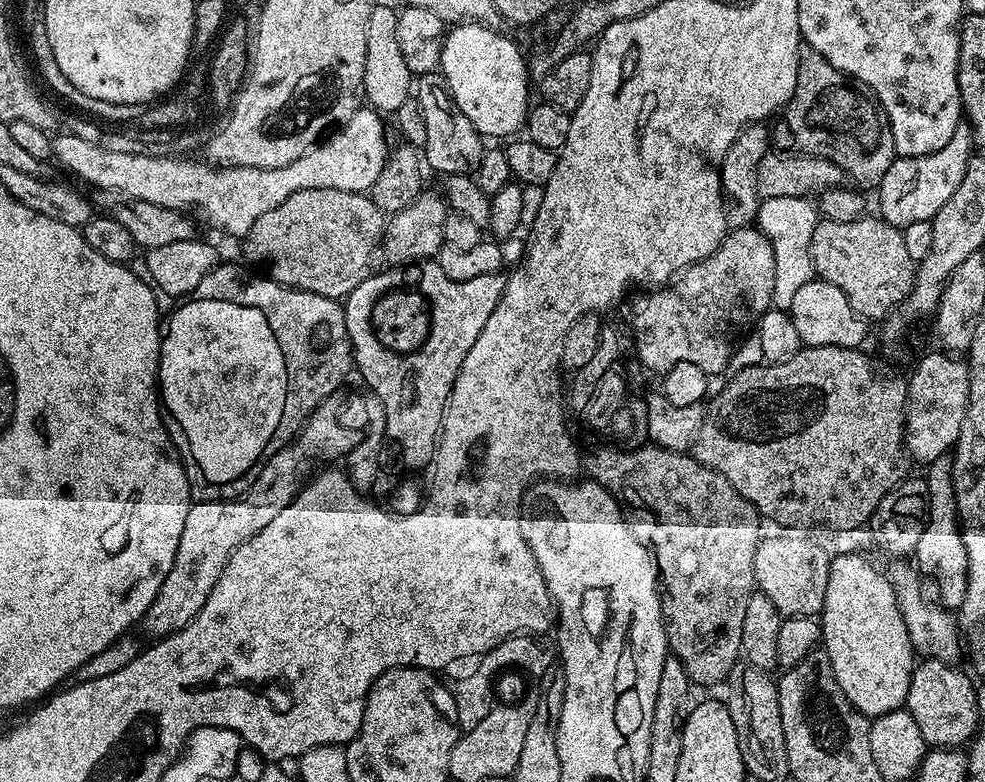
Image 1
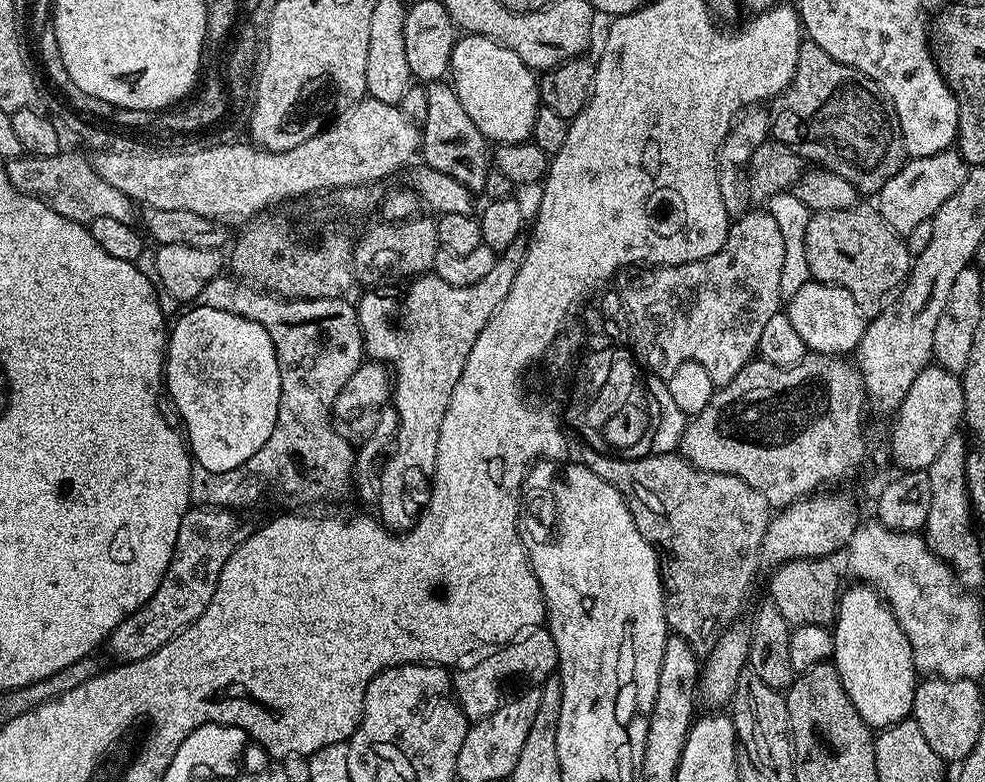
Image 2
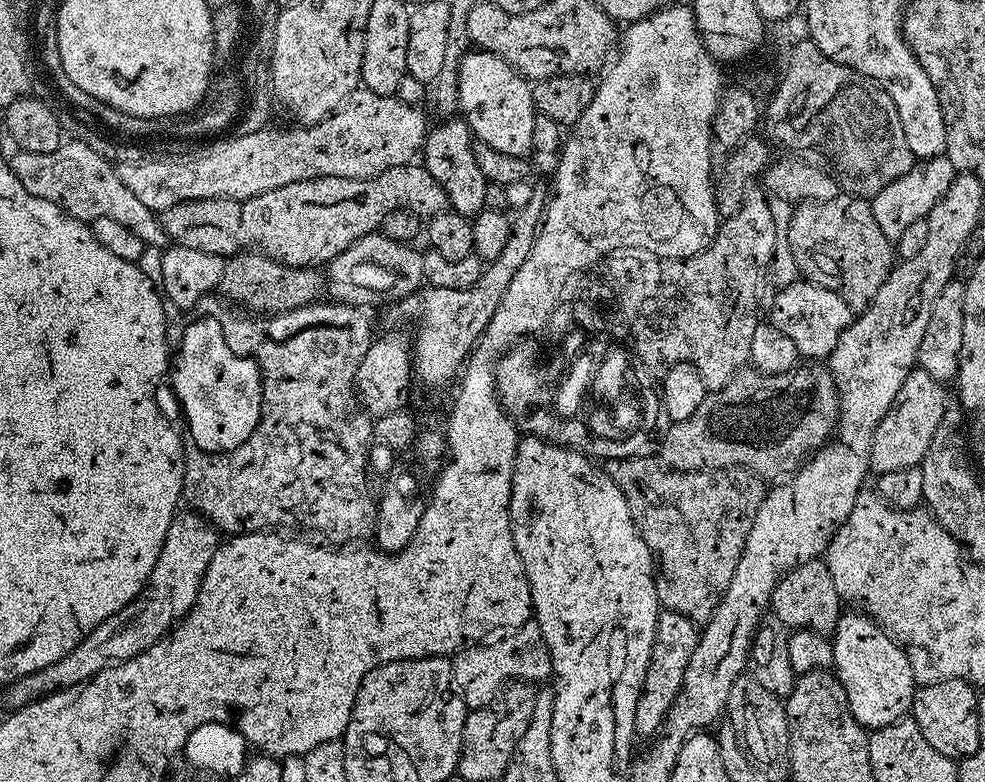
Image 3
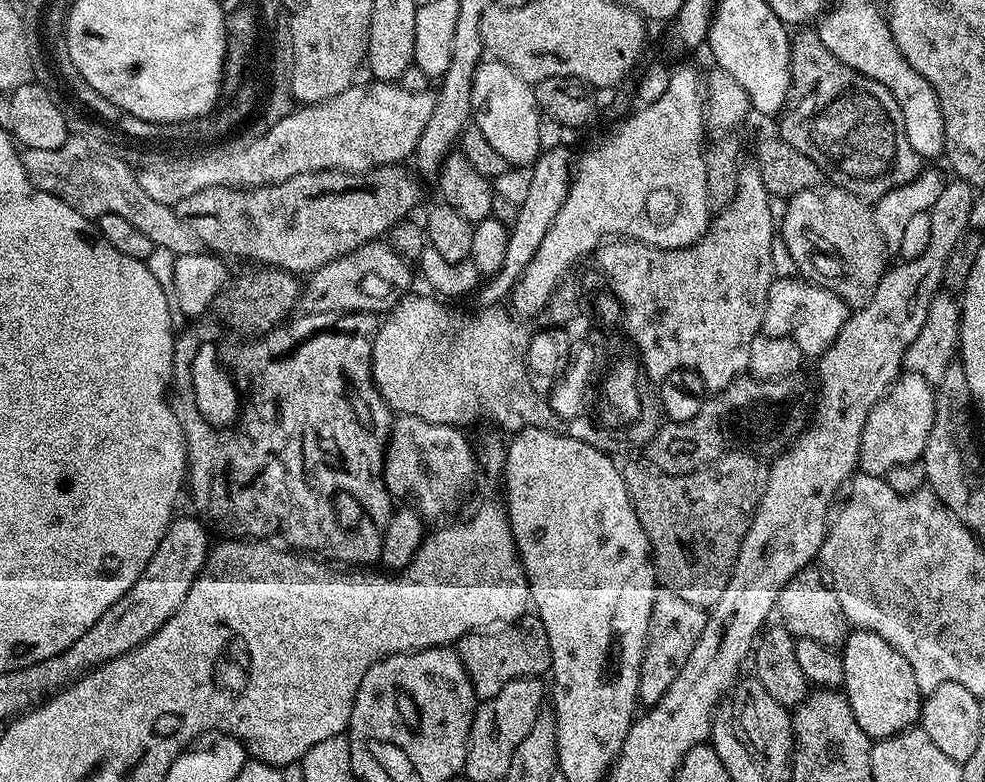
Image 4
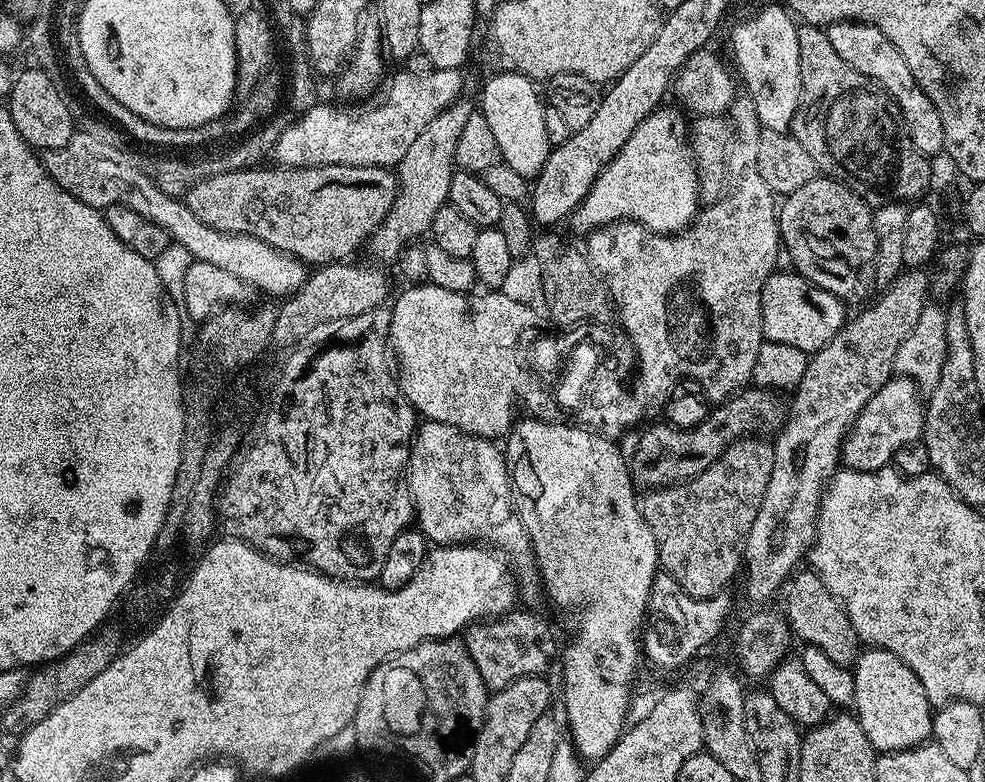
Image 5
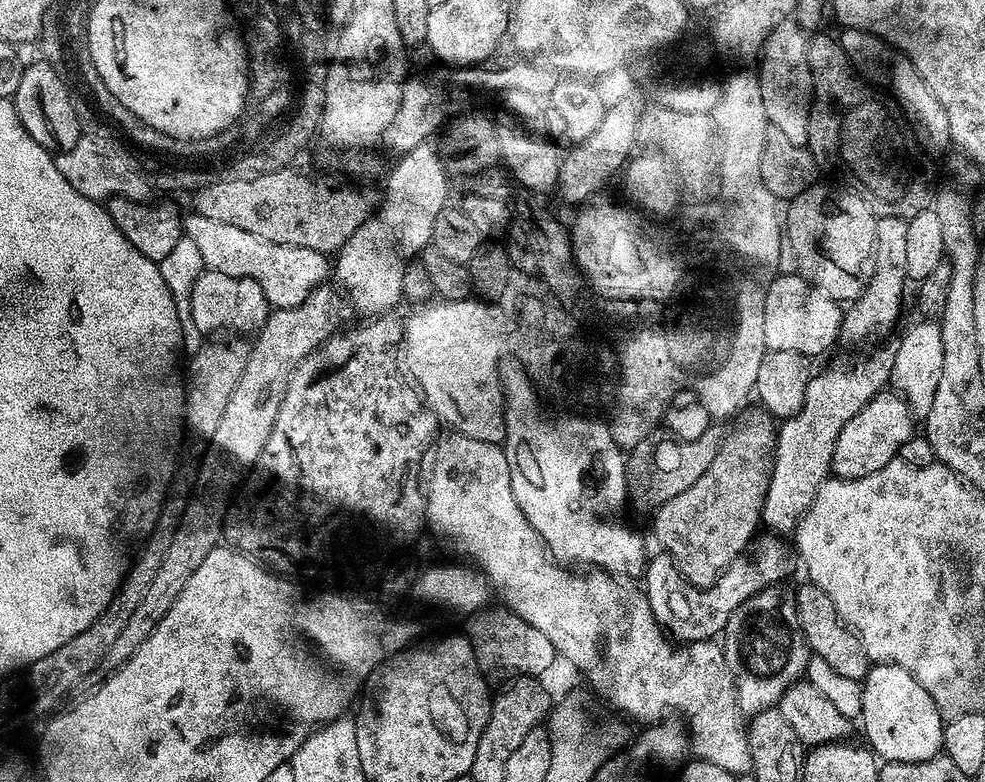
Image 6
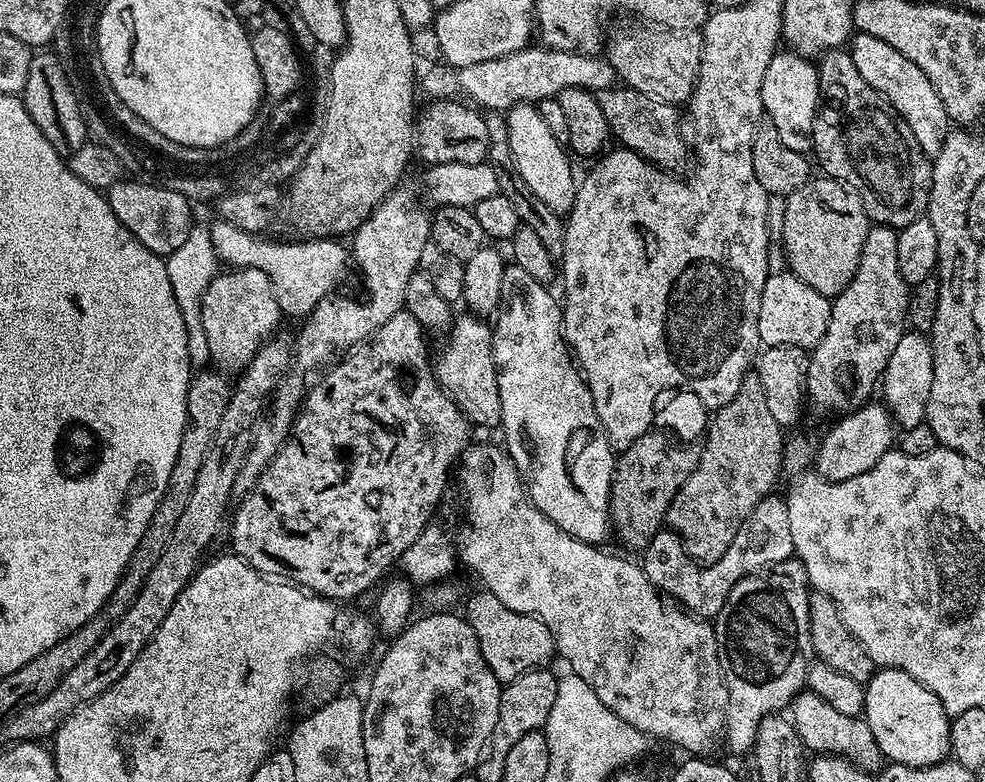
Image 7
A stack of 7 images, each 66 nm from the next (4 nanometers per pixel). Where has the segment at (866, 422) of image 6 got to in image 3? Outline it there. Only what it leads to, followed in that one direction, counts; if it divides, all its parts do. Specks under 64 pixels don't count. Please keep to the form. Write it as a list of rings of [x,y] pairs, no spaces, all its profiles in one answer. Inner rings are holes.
[[[915,367],[906,378],[900,391],[900,399],[882,418],[870,446],[871,471],[879,474],[890,470],[906,470],[924,463],[924,455],[930,450],[944,413],[950,407],[948,396],[944,393],[945,385],[930,378],[926,370]]]

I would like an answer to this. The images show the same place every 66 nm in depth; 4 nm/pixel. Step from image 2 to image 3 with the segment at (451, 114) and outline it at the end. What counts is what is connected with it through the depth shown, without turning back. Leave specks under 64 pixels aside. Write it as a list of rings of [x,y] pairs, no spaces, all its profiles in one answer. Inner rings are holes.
[[[456,118],[445,119],[448,120],[445,124],[438,125],[436,129],[433,127],[427,133],[422,149],[422,163],[448,191],[451,209],[463,216],[475,218],[486,207],[489,183],[482,174],[482,166],[478,166],[477,145],[474,143],[468,121],[463,118],[452,119]]]

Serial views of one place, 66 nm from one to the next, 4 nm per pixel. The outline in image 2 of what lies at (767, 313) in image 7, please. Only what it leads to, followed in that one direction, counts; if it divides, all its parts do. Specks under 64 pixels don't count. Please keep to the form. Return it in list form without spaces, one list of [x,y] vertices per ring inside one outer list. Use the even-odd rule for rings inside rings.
[[[809,279],[802,290],[798,290],[798,294],[787,297],[786,315],[795,332],[802,337],[808,352],[821,352],[831,356],[855,353],[866,323],[866,314],[858,306],[858,302],[854,302],[854,294],[850,294],[850,290],[814,279]]]

